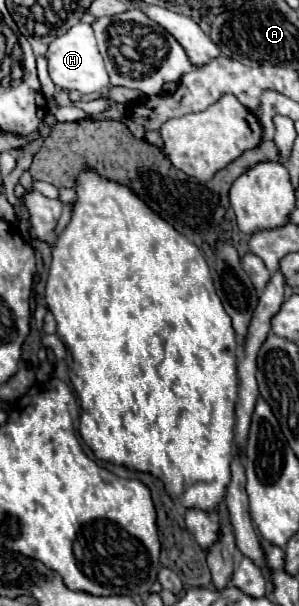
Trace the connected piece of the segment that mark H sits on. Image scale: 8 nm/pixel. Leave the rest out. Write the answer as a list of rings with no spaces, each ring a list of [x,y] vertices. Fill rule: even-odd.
[[[78,23],[74,27],[70,27],[64,35],[56,37],[48,45],[46,59],[48,59],[48,71],[50,71],[54,85],[62,87],[64,91],[78,89],[80,93],[96,93],[96,91],[102,93],[110,87],[110,79],[104,69],[104,61],[96,47],[96,37],[88,23]]]

